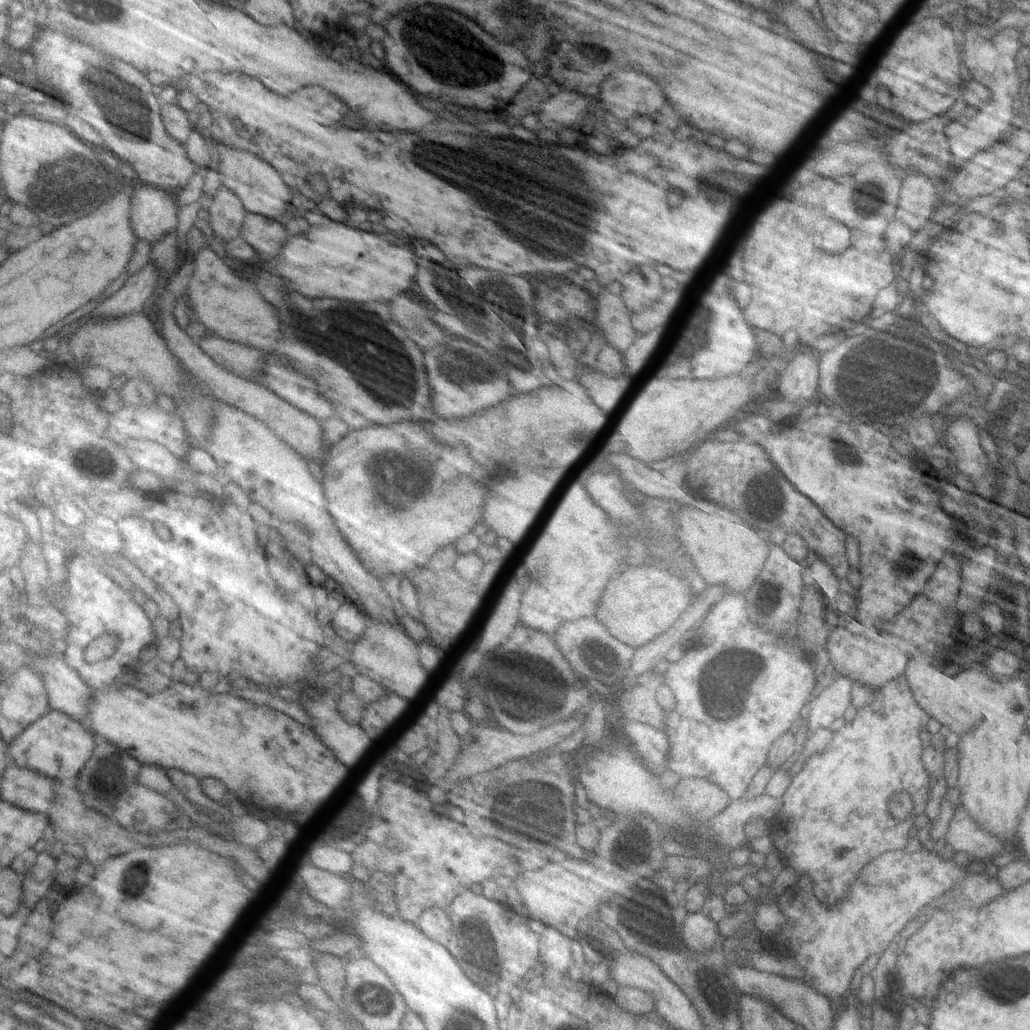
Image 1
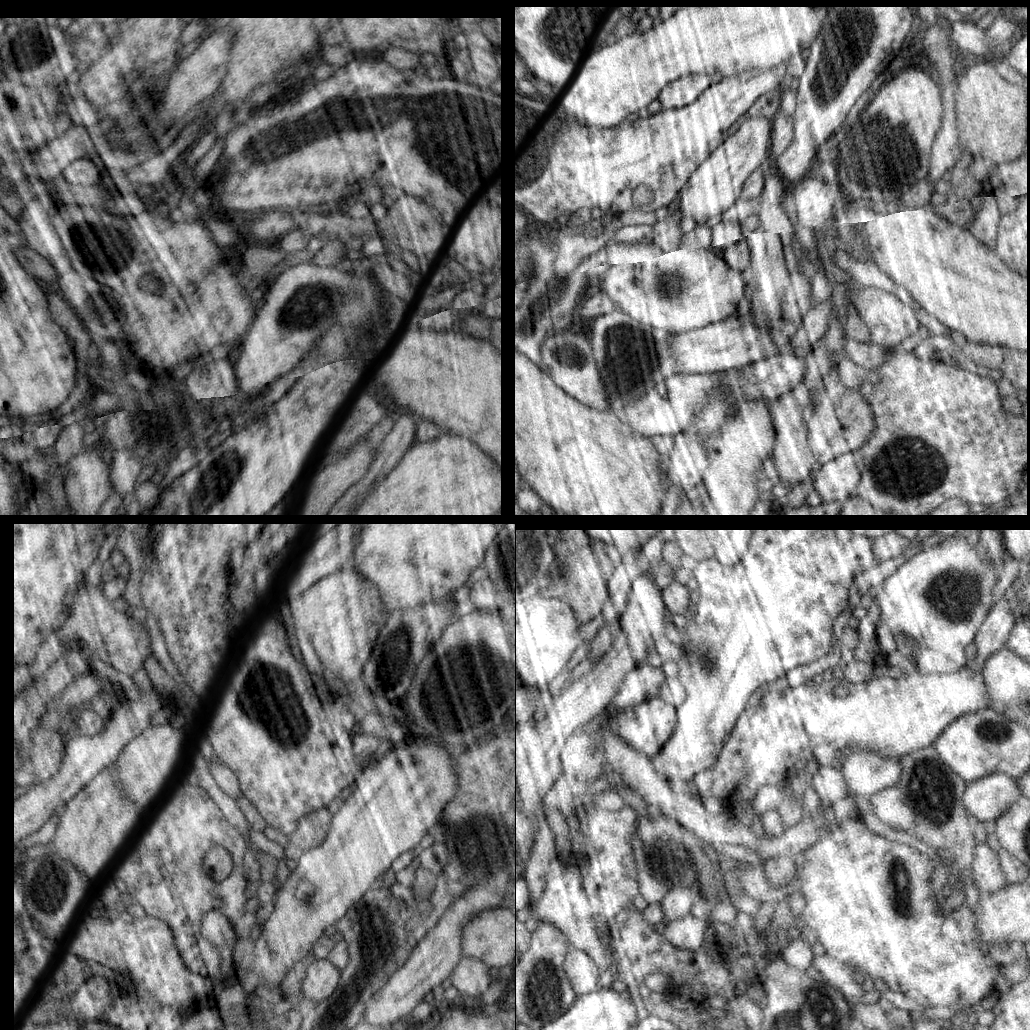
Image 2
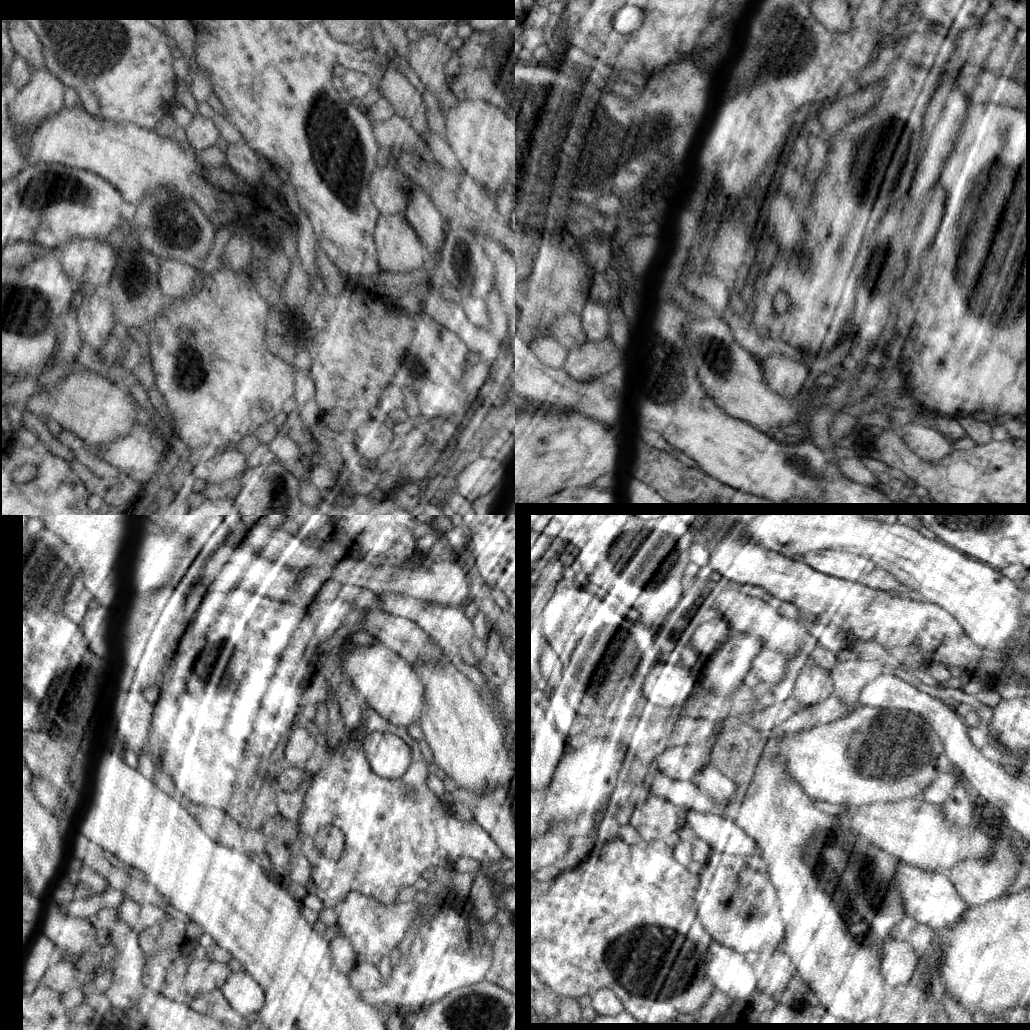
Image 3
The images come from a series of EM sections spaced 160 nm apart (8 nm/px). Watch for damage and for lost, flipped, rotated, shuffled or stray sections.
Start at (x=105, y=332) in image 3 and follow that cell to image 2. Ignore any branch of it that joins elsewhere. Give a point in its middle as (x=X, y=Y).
(x=987, y=873)

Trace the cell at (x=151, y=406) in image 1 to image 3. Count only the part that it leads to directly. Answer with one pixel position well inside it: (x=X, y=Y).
(x=736, y=903)

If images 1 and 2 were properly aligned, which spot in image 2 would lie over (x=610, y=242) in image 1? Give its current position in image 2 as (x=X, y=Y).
(x=447, y=178)

